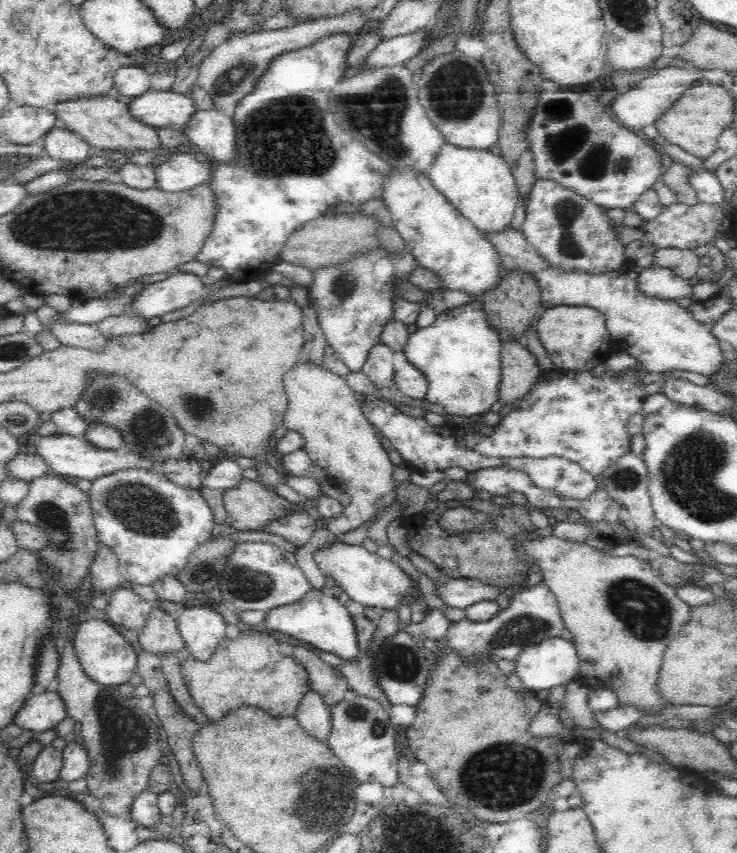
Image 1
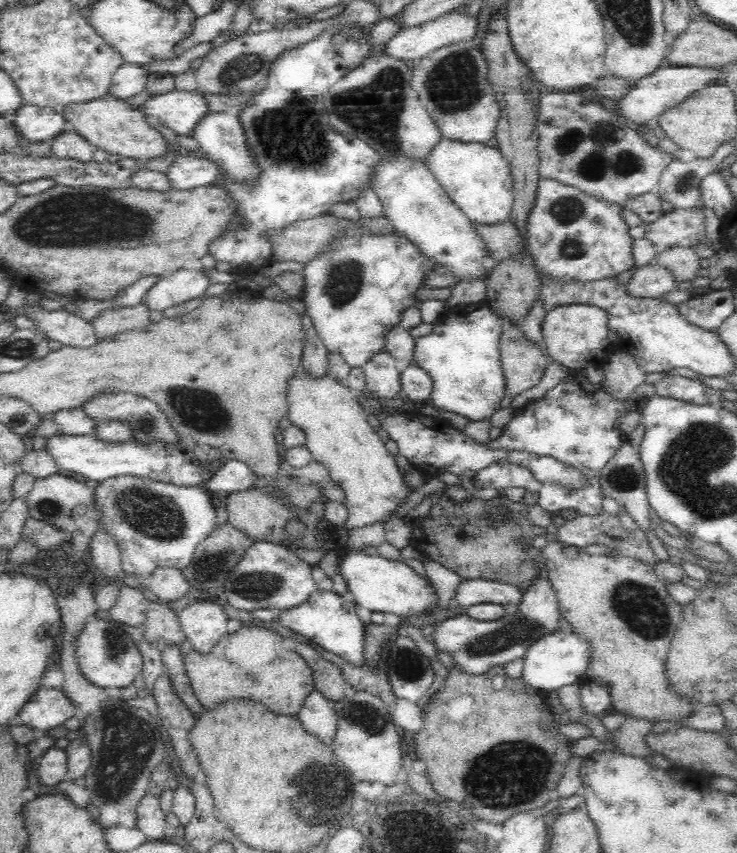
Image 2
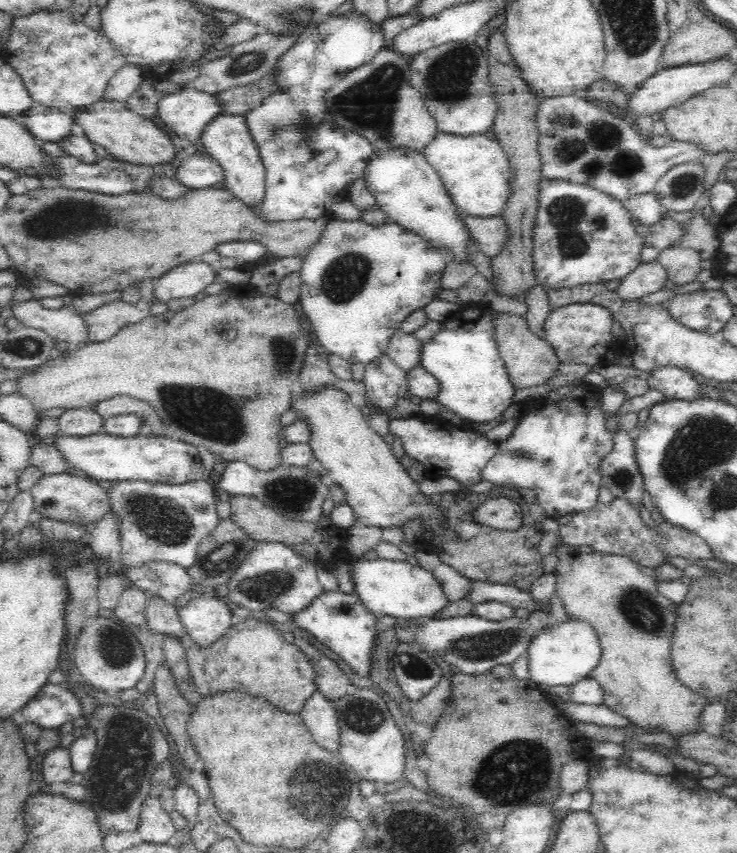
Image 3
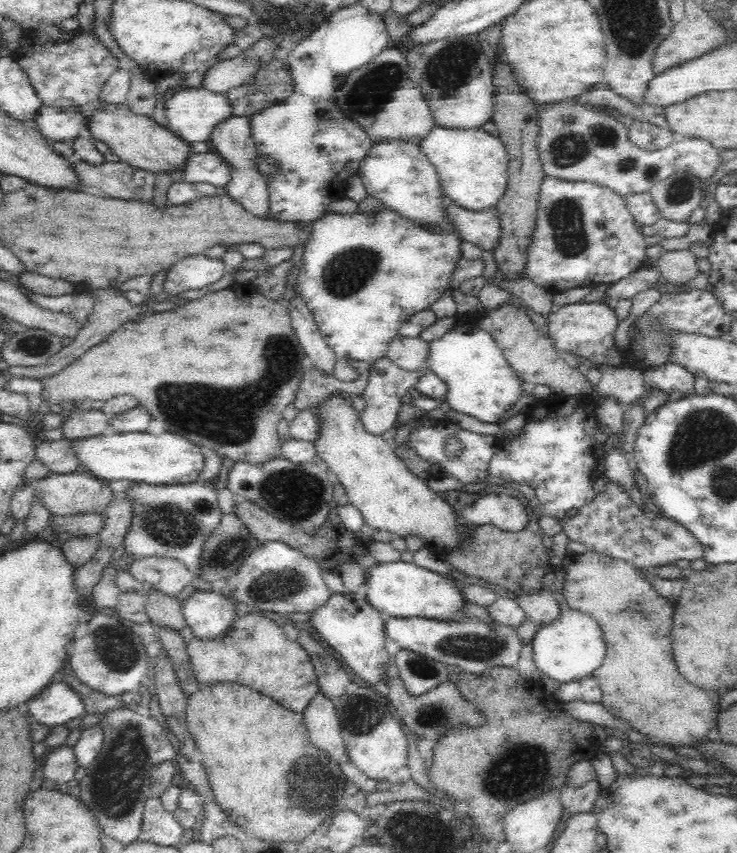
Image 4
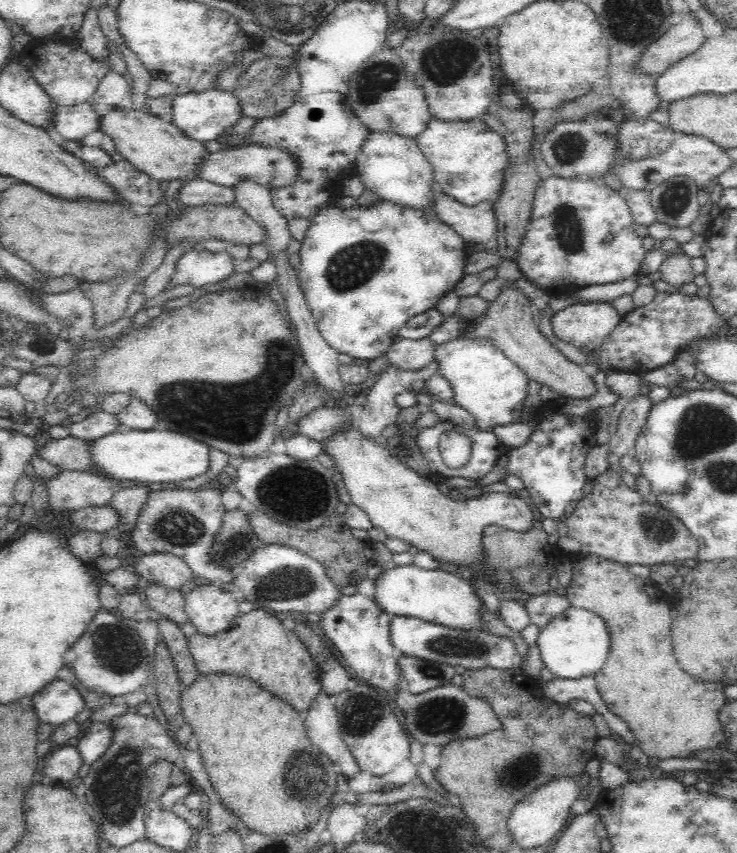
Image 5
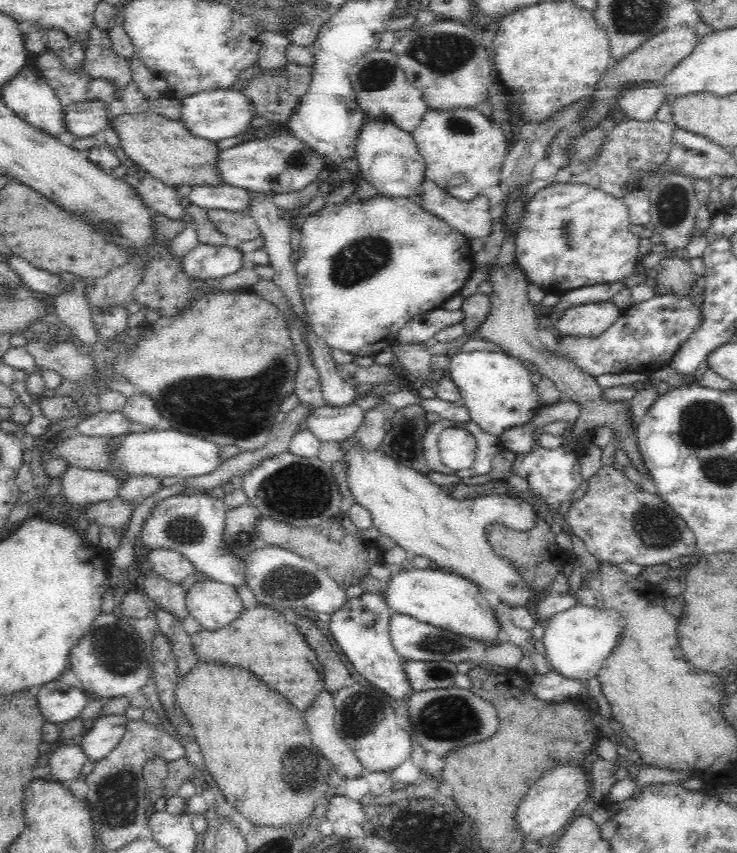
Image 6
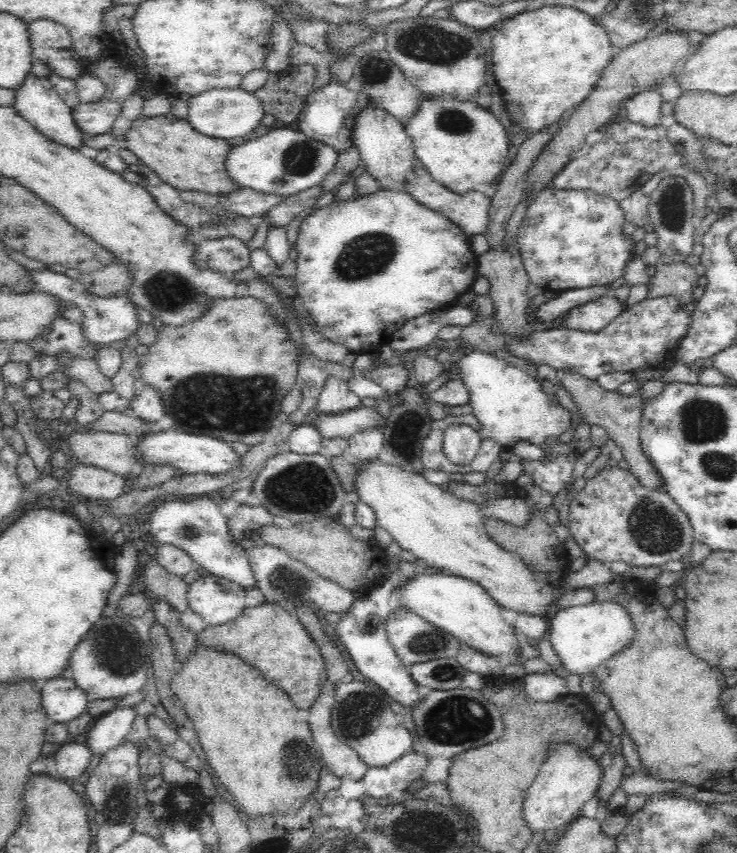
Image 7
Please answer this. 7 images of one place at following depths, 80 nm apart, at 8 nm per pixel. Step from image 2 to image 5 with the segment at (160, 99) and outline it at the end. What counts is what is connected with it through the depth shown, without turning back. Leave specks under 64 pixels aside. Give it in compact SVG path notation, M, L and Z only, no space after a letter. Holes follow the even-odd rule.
M214 88L202 90L202 92L175 93L173 95L170 121L187 138L198 140L201 143L208 142L208 140L220 140L225 136L227 129L230 129L242 117L238 99L234 93L228 91Z

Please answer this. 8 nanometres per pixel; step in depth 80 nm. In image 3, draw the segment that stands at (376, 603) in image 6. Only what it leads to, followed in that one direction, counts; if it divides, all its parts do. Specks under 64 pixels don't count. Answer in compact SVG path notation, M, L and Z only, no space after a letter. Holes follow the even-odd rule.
M340 590L322 591L314 598L312 604L301 612L295 613L292 623L297 626L300 634L311 634L325 644L330 650L340 655L360 676L368 676L372 664L372 648L376 640L377 614L367 612L360 597L355 593L346 594Z

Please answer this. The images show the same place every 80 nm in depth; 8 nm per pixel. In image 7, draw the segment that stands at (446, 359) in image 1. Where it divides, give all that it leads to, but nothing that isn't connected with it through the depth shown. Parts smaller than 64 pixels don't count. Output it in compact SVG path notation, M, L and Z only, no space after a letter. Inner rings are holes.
M471 351L457 356L460 378L469 393L469 402L472 407L472 415L480 422L481 429L478 431L480 438L491 438L499 442L504 448L509 448L518 440L526 440L531 444L542 446L548 436L563 439L571 432L570 412L558 404L557 398L547 396L541 388L537 378L531 378L524 370L508 363L506 359L496 356L494 353L483 351Z

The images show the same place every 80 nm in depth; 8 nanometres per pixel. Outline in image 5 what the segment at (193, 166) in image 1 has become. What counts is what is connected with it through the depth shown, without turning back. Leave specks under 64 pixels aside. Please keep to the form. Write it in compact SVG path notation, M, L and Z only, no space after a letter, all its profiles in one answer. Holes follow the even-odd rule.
M250 143L245 147L226 149L222 148L214 153L208 153L196 164L196 178L208 180L220 186L232 187L238 184L242 178L249 178L266 188L280 188L286 184L292 184L296 180L298 163L288 151L278 148L262 147Z

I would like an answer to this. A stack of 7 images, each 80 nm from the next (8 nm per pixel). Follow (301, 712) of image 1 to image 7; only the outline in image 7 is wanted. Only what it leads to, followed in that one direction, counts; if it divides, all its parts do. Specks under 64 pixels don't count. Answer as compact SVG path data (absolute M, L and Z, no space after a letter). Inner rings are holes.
M327 684L305 711L304 716L310 727L314 743L319 747L324 764L328 770L342 778L360 780L368 766L356 754L356 751L344 744L331 725L331 710L335 701L335 688Z

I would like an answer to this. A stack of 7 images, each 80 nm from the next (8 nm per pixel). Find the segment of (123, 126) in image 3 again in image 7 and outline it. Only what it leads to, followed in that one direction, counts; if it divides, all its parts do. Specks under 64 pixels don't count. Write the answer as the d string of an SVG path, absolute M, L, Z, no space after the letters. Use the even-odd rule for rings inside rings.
M171 114L161 116L138 115L132 120L130 127L124 132L125 147L138 157L144 166L152 169L162 182L179 189L180 191L197 190L199 194L221 194L226 196L232 190L238 188L238 183L228 177L228 171L224 167L224 160L230 152L232 145L226 139L210 138L196 133L186 119L178 119Z

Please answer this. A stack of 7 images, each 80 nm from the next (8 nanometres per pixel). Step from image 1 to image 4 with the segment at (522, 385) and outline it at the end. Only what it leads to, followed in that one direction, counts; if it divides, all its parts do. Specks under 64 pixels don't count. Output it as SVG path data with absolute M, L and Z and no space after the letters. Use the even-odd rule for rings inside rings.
M506 304L500 308L486 310L478 321L478 327L486 329L492 335L510 369L525 386L546 384L553 392L566 395L590 395L593 393L593 385L587 380L586 373L573 368L573 363L565 355L555 350L552 340L546 334L540 333L524 309Z

